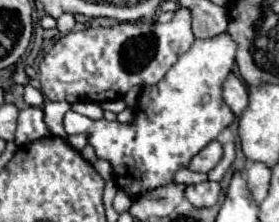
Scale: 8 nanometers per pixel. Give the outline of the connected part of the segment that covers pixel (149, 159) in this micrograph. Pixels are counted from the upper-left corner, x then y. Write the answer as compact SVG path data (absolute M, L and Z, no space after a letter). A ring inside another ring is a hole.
M228 33L212 39L196 39L190 51L178 59L160 83L144 87L130 123L94 121L76 111L68 111L64 115L64 129L68 135L88 135L88 143L94 147L98 159L110 161L116 183L126 195L146 195L162 185L170 185L174 183L170 175L186 167L234 119L234 113L222 97L222 85L234 67L234 53L236 43Z

